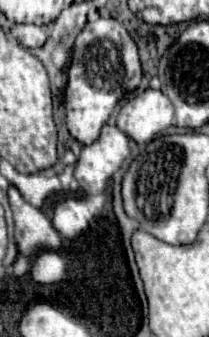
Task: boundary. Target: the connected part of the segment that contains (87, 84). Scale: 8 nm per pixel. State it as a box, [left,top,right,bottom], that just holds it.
[66,17,142,145]

